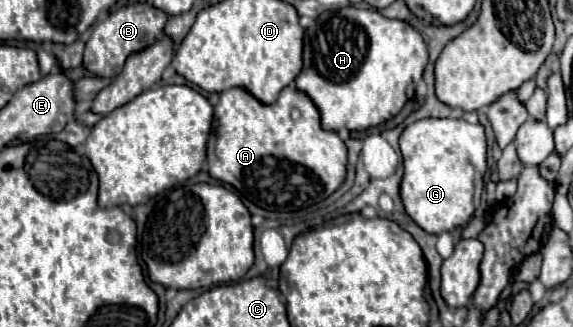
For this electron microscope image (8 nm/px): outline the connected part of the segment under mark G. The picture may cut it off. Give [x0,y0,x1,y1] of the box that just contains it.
[399,118,487,234]

